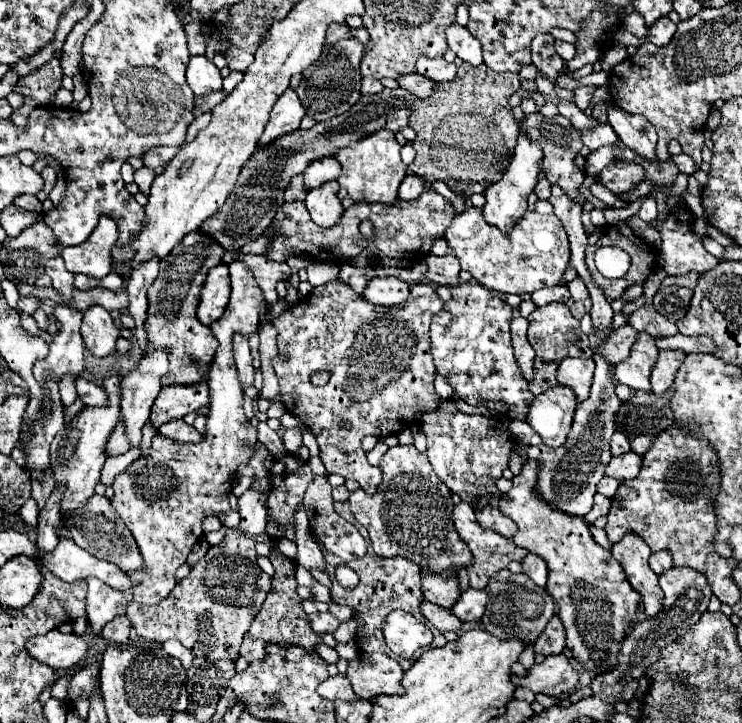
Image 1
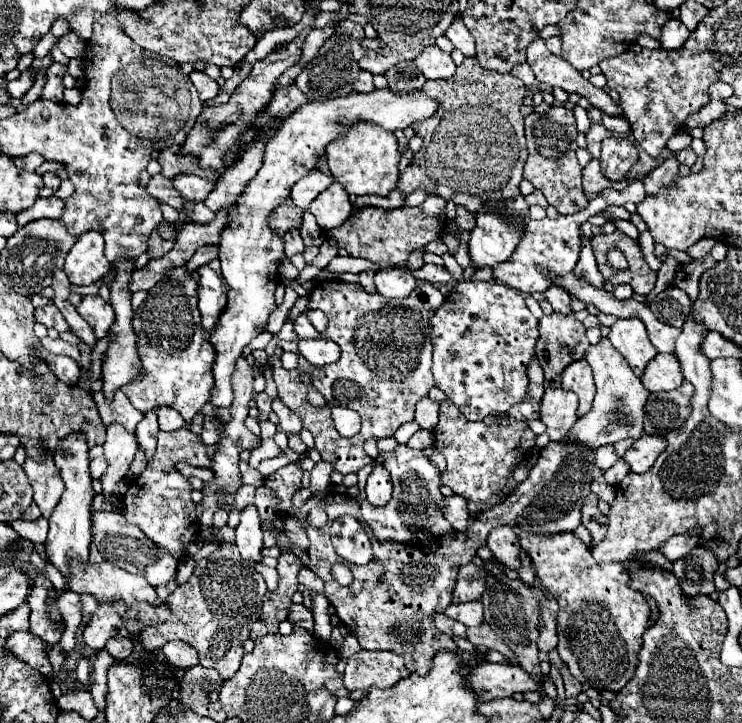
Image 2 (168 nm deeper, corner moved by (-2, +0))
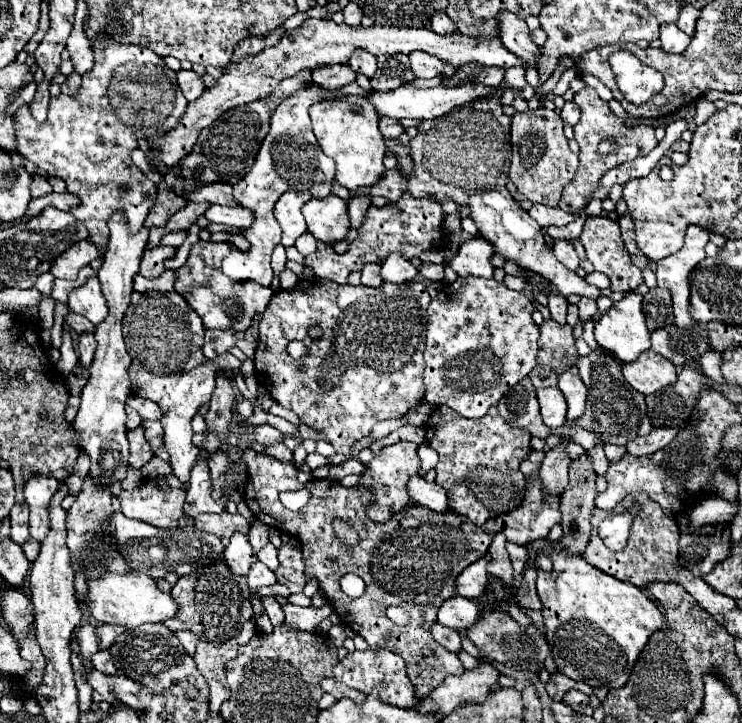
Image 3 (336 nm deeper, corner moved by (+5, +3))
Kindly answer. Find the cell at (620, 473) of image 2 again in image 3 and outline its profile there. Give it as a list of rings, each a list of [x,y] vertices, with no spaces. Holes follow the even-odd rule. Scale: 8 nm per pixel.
[[[605,445],[605,457],[609,463],[617,463],[617,459],[621,459],[623,455],[627,453],[625,447],[619,447],[619,445]]]

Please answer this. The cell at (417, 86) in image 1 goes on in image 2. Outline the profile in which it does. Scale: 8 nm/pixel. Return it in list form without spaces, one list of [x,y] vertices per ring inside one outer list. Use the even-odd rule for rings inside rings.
[[[398,62],[392,68],[388,68],[384,76],[388,80],[388,88],[396,92],[408,92],[414,88],[422,88],[426,82],[420,70],[416,70],[414,62]]]

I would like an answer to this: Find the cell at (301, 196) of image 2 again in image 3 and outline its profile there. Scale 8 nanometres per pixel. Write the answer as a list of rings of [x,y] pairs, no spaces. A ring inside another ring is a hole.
[[[285,191],[275,205],[275,219],[283,229],[283,245],[295,245],[297,237],[307,231],[301,207],[311,199],[311,191]]]

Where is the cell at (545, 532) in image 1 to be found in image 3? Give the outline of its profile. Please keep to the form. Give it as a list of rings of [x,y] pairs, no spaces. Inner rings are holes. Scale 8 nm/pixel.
[[[539,539],[537,543],[529,543],[529,549],[535,553],[549,551],[553,555],[553,569],[537,573],[537,595],[543,603],[543,619],[545,619],[545,637],[551,645],[551,653],[557,663],[557,671],[583,681],[591,687],[623,687],[631,675],[631,667],[637,661],[637,655],[643,651],[649,635],[657,629],[665,627],[665,617],[657,609],[657,605],[631,583],[619,581],[597,567],[589,565],[581,555],[569,555],[569,551],[553,551],[555,543],[549,539]]]

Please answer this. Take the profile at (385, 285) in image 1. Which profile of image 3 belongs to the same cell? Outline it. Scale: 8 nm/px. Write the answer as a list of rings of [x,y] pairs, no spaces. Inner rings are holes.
[[[391,253],[383,263],[381,263],[381,279],[383,283],[405,283],[413,281],[417,277],[417,269],[411,265],[409,259],[405,259],[399,253]]]

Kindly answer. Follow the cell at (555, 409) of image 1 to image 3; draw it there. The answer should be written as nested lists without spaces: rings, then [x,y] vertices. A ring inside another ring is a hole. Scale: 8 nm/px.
[[[553,387],[553,389],[537,389],[537,399],[541,405],[541,417],[543,423],[551,429],[557,429],[565,423],[565,413],[567,413],[567,403],[563,393]]]

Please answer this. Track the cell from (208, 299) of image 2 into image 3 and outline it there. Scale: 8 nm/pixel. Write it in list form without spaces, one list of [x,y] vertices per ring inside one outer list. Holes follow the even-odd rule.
[[[199,241],[191,247],[187,263],[177,269],[177,281],[175,281],[175,291],[181,293],[187,303],[197,311],[201,317],[205,329],[237,329],[245,331],[253,317],[261,311],[267,309],[269,299],[273,297],[273,291],[269,287],[261,287],[259,283],[253,281],[243,281],[235,283],[227,279],[221,273],[221,259],[229,253],[229,243],[205,243]]]

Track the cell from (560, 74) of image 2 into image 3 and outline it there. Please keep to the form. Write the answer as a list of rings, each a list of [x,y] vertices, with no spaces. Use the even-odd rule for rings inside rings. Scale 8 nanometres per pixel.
[[[501,13],[499,17],[499,31],[501,31],[501,43],[519,59],[523,59],[525,65],[537,67],[541,49],[531,41],[529,27],[523,19],[519,19],[513,13]]]

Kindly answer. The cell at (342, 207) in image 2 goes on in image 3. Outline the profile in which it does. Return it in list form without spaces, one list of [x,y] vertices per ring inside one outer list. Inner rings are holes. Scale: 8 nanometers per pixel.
[[[327,195],[323,199],[313,197],[303,207],[309,233],[325,243],[341,241],[349,231],[347,203],[337,195]]]

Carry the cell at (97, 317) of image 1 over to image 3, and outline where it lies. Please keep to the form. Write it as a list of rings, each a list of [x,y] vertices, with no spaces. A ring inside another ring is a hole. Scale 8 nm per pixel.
[[[91,277],[83,287],[73,289],[69,293],[67,305],[73,313],[87,317],[93,325],[99,325],[107,315],[107,303],[105,303],[105,297],[101,293],[97,277]]]

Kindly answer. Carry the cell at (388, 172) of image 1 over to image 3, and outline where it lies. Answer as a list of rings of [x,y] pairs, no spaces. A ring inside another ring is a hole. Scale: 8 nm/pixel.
[[[349,95],[343,99],[335,99],[331,103],[315,103],[309,109],[313,121],[313,133],[325,155],[333,157],[337,163],[335,181],[349,191],[357,191],[361,187],[371,187],[381,181],[385,173],[383,157],[385,157],[385,139],[379,131],[379,117],[373,107],[363,97]]]

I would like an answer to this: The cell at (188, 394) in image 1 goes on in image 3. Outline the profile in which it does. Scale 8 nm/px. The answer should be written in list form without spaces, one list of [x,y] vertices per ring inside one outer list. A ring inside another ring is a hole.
[[[139,425],[137,429],[133,431],[127,431],[127,439],[129,439],[129,449],[131,449],[131,455],[129,455],[129,465],[135,467],[135,469],[141,469],[147,461],[151,461],[153,457],[153,451],[151,447],[147,445],[145,437],[143,437],[143,427]]]

